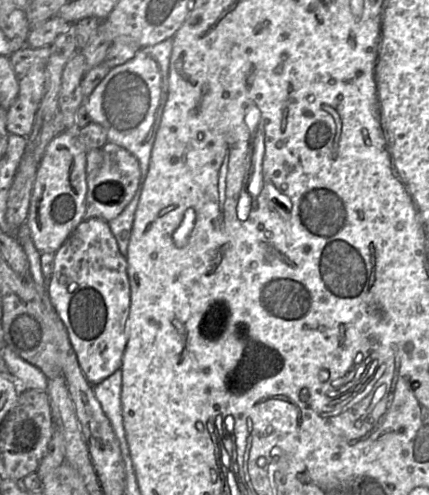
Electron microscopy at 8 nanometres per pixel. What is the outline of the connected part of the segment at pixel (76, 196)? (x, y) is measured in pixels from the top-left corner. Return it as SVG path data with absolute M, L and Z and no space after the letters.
M68 130L54 137L45 149L38 166L25 222L35 247L41 253L56 253L84 220L87 151L78 137L78 132Z

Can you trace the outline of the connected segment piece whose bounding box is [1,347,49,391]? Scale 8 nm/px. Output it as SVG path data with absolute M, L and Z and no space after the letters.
M9 347L3 348L1 356L6 363L8 374L21 389L47 391L49 379L39 368L19 357Z

